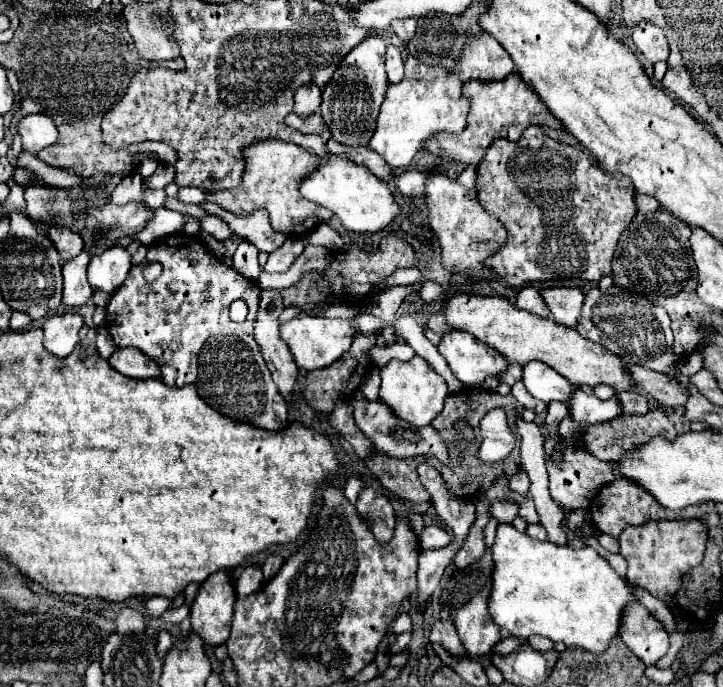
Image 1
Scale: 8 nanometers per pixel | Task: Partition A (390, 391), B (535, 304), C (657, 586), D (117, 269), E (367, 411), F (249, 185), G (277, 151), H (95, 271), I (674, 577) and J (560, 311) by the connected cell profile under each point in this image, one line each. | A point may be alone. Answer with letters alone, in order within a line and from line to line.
A
B
C I
D H
E
F G
J

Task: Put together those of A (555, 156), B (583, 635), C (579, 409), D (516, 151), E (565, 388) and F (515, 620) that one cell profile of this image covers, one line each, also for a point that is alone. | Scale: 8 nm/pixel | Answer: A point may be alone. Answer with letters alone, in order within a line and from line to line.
A D
B F
C
E

